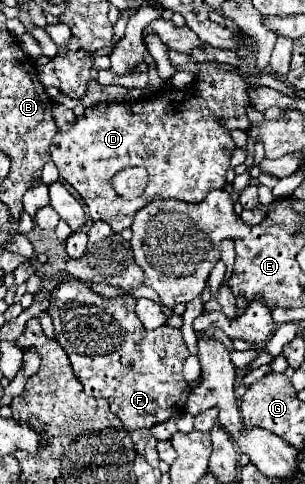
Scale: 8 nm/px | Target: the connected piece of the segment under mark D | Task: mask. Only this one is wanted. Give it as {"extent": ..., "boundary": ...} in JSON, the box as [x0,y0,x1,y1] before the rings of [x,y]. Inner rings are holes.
{"extent":[51,50,251,232],"boundary":[[[169,50],[169,60],[177,70],[191,72],[195,76],[193,84],[179,90],[179,88],[165,88],[155,90],[143,100],[121,100],[121,102],[101,102],[93,108],[87,108],[83,116],[67,132],[59,132],[57,138],[51,142],[51,160],[61,172],[61,178],[71,184],[77,194],[83,198],[89,214],[93,220],[105,220],[115,232],[123,232],[131,228],[131,222],[145,206],[155,198],[175,198],[183,202],[203,202],[209,190],[221,190],[225,186],[225,172],[229,168],[231,154],[235,150],[235,142],[231,138],[231,130],[249,130],[251,120],[247,118],[249,108],[249,84],[239,72],[231,72],[221,68],[215,62],[193,62],[187,54],[177,50]],[[217,116],[223,118],[223,126],[217,124]],[[129,166],[143,166],[149,172],[149,184],[145,192],[135,200],[119,198],[113,192],[111,178],[123,168]]]}

